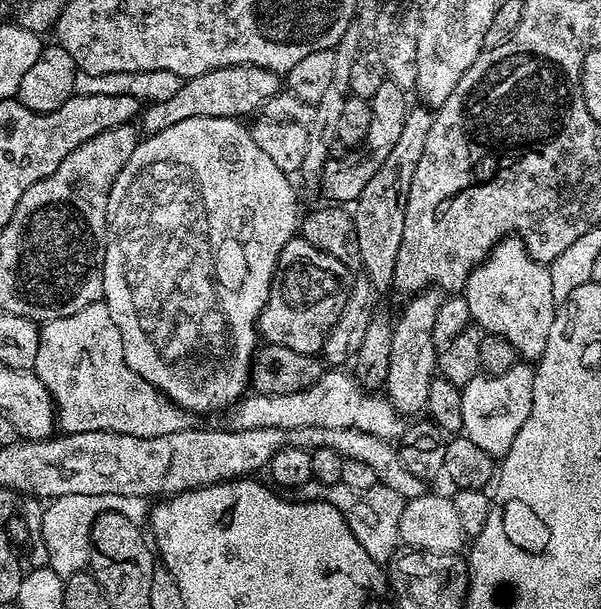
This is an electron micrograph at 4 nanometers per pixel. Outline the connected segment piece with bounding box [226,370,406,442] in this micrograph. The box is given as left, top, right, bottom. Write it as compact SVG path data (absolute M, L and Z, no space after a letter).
M328 370L318 378L312 388L307 388L294 394L278 394L277 396L262 396L248 394L239 402L227 409L227 427L231 431L258 430L259 428L357 428L366 434L374 434L378 438L392 442L404 433L405 417L394 410L394 406L383 395L373 394L356 383L355 379L344 370Z

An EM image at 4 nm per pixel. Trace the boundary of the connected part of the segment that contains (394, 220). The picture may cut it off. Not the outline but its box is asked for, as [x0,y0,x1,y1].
[352,106,434,291]

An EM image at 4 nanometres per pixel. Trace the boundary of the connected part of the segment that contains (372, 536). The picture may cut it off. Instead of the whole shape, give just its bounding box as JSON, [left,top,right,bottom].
[298,479,406,562]

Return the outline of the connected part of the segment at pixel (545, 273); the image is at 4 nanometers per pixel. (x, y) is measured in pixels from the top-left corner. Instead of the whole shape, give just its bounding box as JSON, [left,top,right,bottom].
[462,234,558,361]

